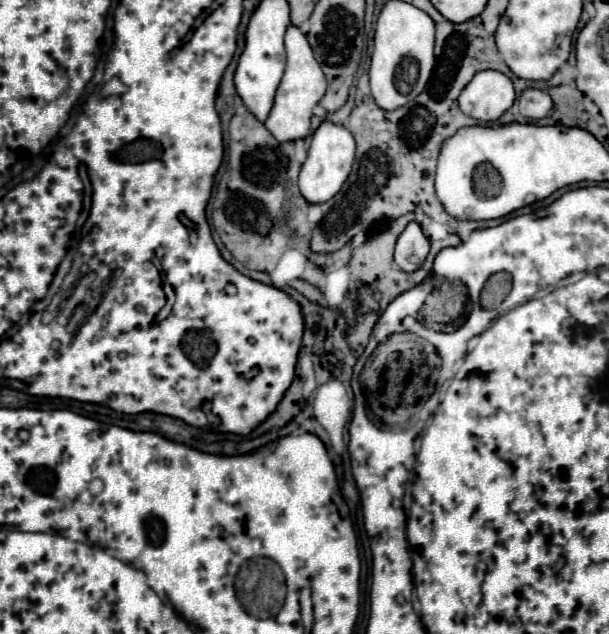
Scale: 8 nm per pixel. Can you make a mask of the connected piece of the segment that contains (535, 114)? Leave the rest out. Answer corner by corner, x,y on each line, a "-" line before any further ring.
527,89
519,97
519,111
529,121
539,121
553,113
553,99
547,91
541,89

